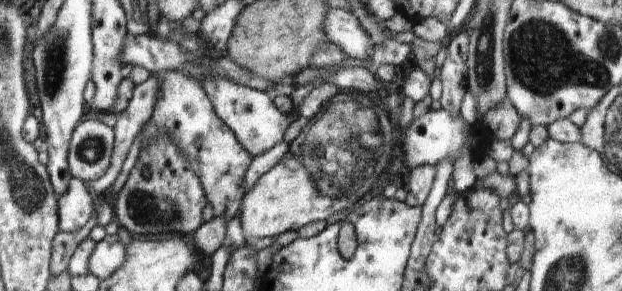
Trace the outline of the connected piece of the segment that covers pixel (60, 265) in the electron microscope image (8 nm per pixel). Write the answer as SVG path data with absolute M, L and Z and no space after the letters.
M97 210L91 221L87 221L79 231L75 233L60 231L56 235L52 250L52 275L62 275L68 271L69 261L75 249L89 237L90 232L98 225Z

